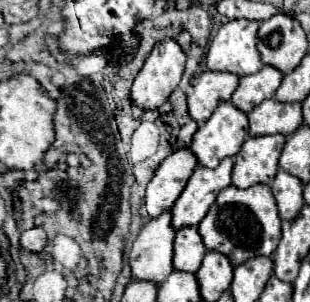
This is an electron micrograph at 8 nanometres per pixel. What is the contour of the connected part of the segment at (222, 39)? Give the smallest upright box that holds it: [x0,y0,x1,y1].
[206,18,264,76]

